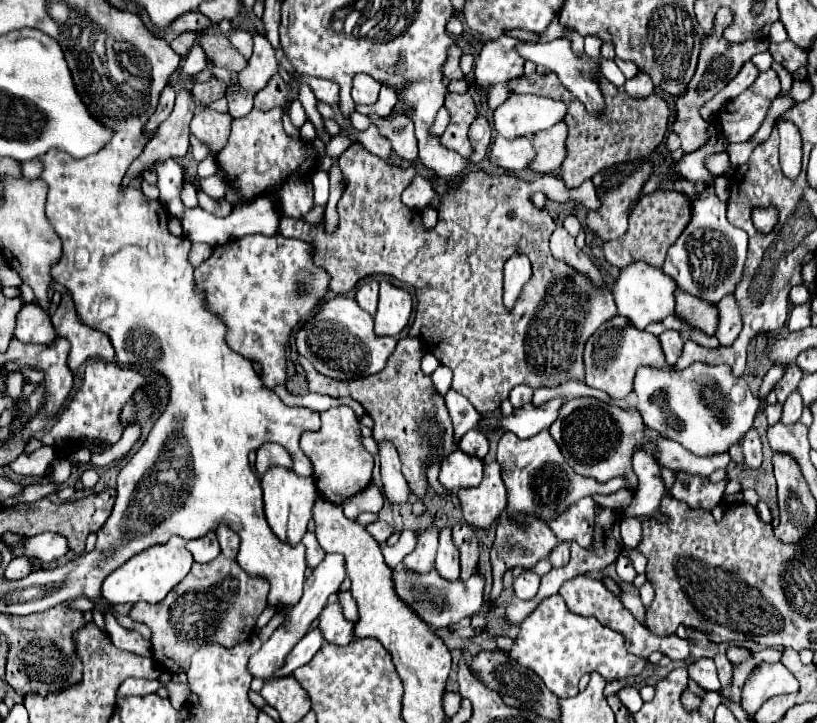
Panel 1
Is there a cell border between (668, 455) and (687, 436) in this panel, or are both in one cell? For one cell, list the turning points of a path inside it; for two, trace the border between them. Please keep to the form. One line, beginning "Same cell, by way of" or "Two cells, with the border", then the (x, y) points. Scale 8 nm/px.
Two cells, with the border (649, 429), (657, 431), (657, 433), (660, 433), (667, 439), (676, 441), (687, 451), (698, 456), (713, 456), (729, 452)

